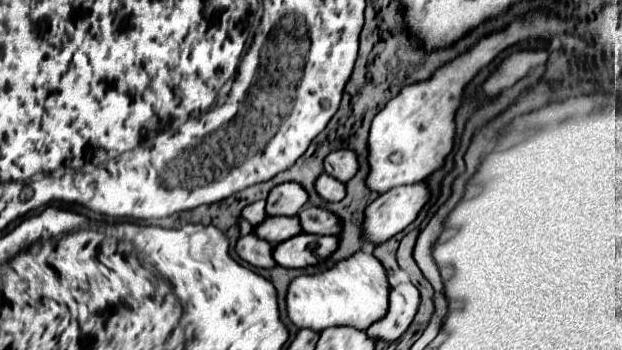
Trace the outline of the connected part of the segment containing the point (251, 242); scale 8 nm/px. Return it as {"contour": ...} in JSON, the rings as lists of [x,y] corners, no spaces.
{"contour":[[[253,232],[247,234],[247,236],[241,236],[235,250],[245,262],[249,262],[255,268],[273,268],[273,266],[277,266],[277,262],[273,260],[273,246],[267,240],[255,236]]]}

